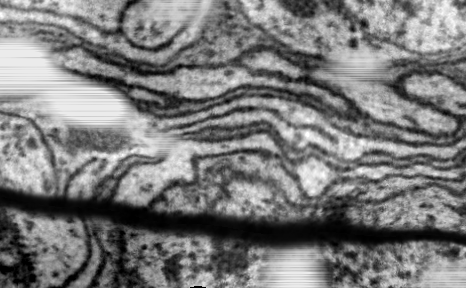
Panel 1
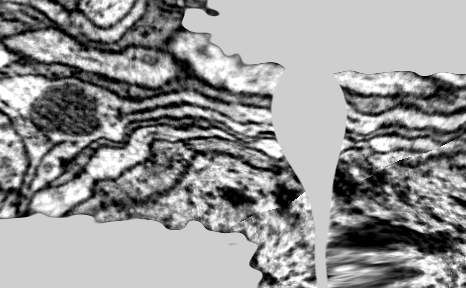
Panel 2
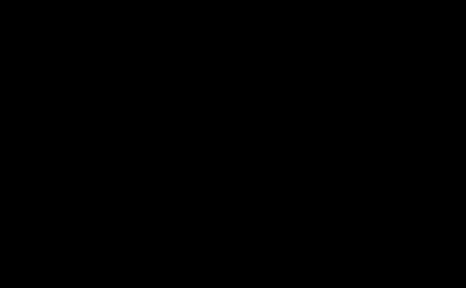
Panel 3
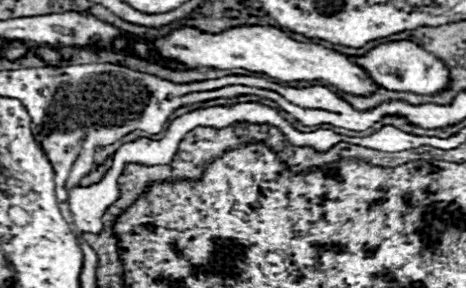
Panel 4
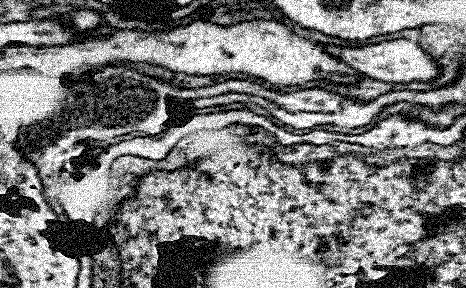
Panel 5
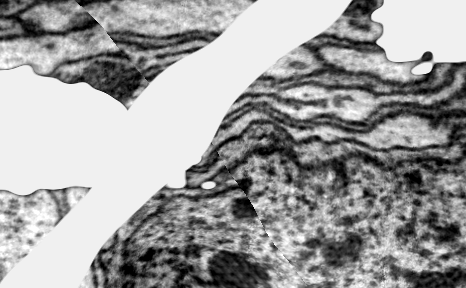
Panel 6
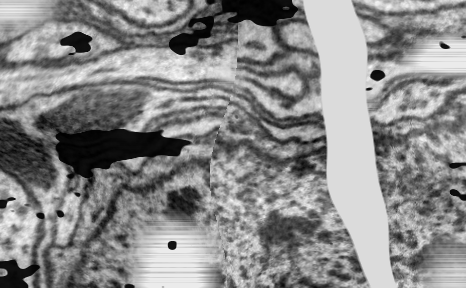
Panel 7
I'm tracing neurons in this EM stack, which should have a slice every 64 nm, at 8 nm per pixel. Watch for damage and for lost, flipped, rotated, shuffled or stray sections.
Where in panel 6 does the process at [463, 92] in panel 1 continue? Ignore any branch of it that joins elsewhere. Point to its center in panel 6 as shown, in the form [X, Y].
[395, 68]

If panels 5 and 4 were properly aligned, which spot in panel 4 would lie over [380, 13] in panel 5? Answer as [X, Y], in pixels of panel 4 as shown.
[377, 15]

